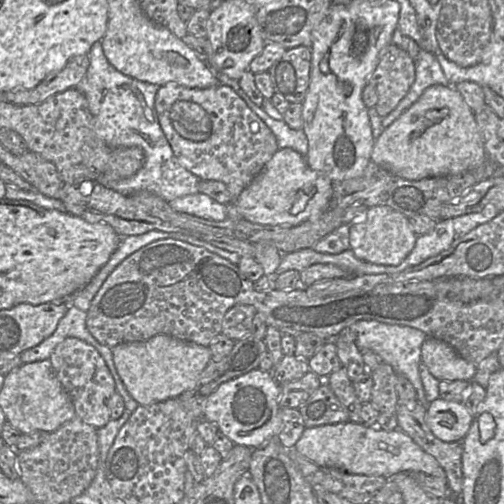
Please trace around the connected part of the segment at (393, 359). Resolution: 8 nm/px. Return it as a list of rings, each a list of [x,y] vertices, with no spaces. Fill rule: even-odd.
[[[360,320],[356,322],[358,332],[356,344],[358,348],[370,349],[377,353],[383,362],[390,364],[397,374],[409,379],[417,392],[417,399],[428,409],[428,401],[420,377],[419,366],[422,362],[421,347],[427,335],[414,327],[387,324],[376,320]]]

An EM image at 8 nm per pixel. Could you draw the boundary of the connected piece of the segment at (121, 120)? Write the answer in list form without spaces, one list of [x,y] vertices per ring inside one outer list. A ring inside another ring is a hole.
[[[95,42],[89,52],[89,66],[86,74],[75,87],[86,97],[94,117],[96,134],[111,147],[140,147],[145,154],[143,166],[134,175],[121,179],[99,179],[103,186],[123,195],[149,192],[169,203],[169,206],[182,213],[214,220],[227,219],[226,204],[222,204],[207,194],[198,193],[200,179],[182,166],[160,126],[155,109],[155,99],[159,86],[127,76],[107,60],[102,42]]]

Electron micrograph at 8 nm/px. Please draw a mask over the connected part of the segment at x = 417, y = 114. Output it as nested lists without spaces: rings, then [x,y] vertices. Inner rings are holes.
[[[433,85],[376,139],[371,160],[408,180],[458,175],[487,158],[474,112],[453,87]]]

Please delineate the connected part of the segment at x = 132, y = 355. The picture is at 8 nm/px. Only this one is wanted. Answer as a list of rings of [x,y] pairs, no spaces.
[[[159,334],[142,342],[122,343],[112,348],[113,360],[125,388],[139,405],[178,398],[192,389],[211,361],[208,346]]]

